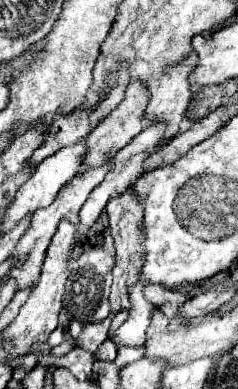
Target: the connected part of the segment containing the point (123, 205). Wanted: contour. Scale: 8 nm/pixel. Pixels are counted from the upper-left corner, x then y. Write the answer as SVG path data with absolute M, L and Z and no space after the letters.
M128 189L124 191L122 195L110 199L110 203L106 205L106 211L108 211L108 217L110 217L110 231L114 235L114 247L116 247L116 269L114 269L114 291L112 291L112 307L114 307L114 313L118 313L118 309L122 307L128 307L128 303L124 301L128 295L126 295L126 285L128 285L128 279L136 277L136 271L138 271L138 247L142 245L142 207L144 207L144 199L140 199L140 195L136 193L136 189Z

